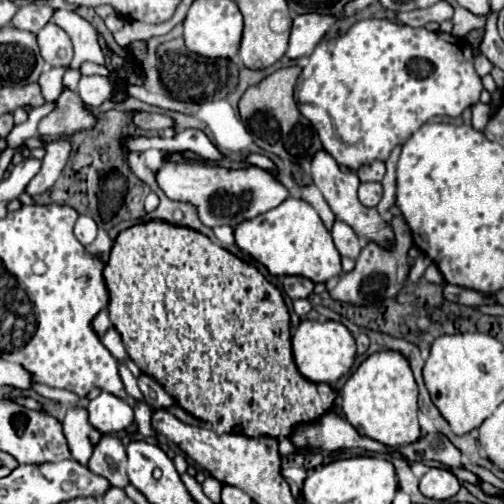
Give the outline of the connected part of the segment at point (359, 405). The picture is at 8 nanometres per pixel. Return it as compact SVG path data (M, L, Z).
M392 349L372 353L348 377L348 381L340 389L340 397L344 417L360 435L366 435L390 447L418 441L418 387L408 361L404 361L400 353L392 353Z

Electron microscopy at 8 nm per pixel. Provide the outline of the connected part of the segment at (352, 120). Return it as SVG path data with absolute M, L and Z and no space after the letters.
M362 19L362 21L356 21L344 35L338 35L336 39L324 39L314 51L312 55L308 57L308 65L302 69L298 81L296 81L296 99L298 99L298 109L300 113L314 125L324 149L340 163L340 165L346 165L350 169L358 169L370 161L386 161L390 151L396 147L396 145L404 145L406 139L416 133L428 119L436 117L436 115L448 115L448 117L458 117L462 115L462 111L466 107L472 107L478 99L480 99L480 93L482 93L482 79L480 75L476 73L474 69L474 53L472 53L472 47L466 39L458 39L454 35L448 35L448 33L442 33L442 31L428 31L426 27L410 27L410 25L402 25L402 23L394 23L390 19Z

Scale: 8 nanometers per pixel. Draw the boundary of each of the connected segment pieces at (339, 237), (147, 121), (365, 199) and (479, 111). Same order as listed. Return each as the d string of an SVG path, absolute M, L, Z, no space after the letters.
M336 221L334 227L332 227L332 239L334 239L334 245L336 249L340 251L342 257L348 257L348 259L356 259L358 253L360 253L360 237L354 233L354 229L350 225L346 225L344 221Z
M138 111L138 113L134 113L134 123L142 129L156 129L156 131L174 127L174 119L168 115L162 115L162 113L140 113Z
M362 183L358 189L358 199L366 207L376 207L378 201L382 199L382 183Z
M476 103L472 107L472 127L482 131L484 125L488 123L488 113L490 113L490 105L484 105L484 103Z

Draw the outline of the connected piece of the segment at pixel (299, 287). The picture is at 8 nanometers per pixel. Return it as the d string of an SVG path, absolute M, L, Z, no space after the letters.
M286 277L284 279L284 291L288 293L290 299L308 297L314 291L314 283L306 277Z

